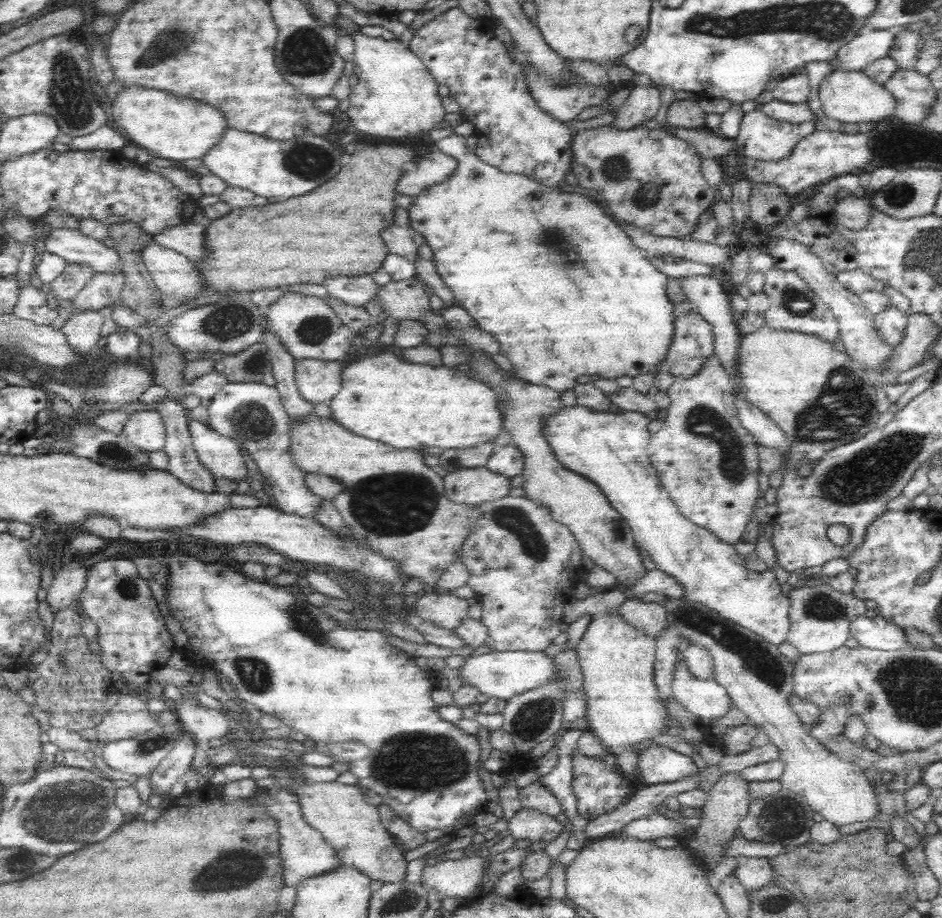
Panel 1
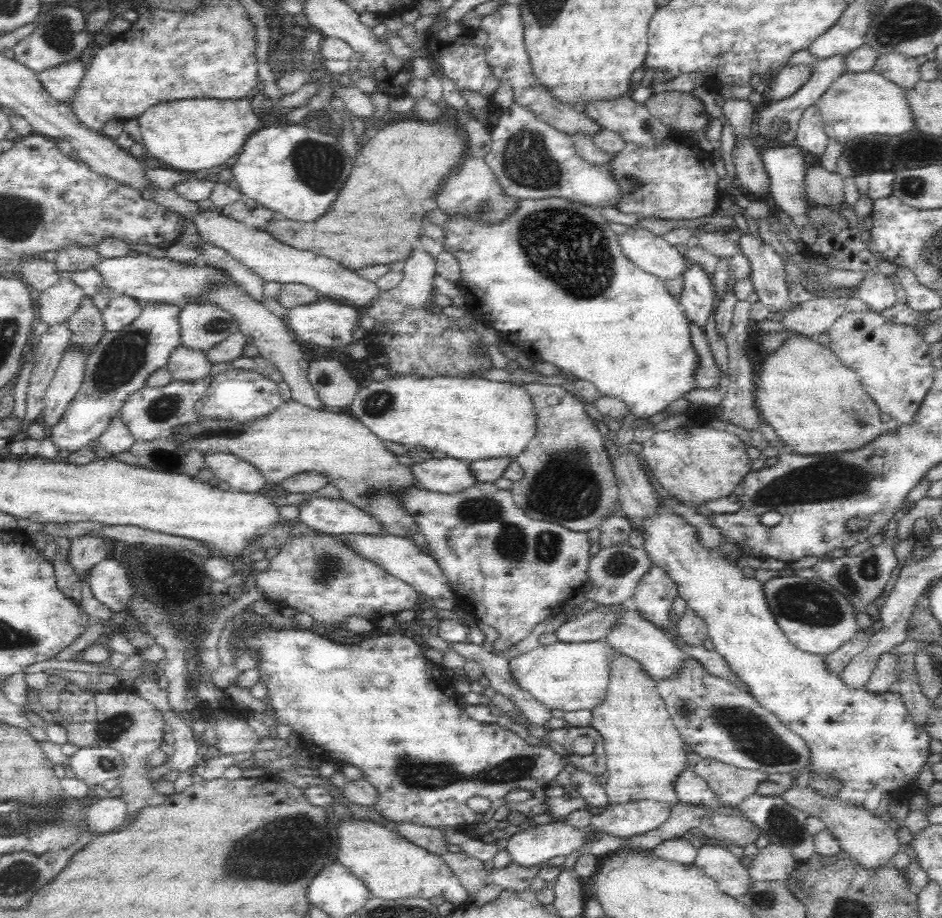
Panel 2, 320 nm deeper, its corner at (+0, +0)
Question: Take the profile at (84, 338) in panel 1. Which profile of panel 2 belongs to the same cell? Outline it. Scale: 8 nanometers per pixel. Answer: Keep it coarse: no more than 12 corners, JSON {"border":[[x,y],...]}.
{"border":[[67,347],[43,400],[54,428],[78,394],[86,353]]}

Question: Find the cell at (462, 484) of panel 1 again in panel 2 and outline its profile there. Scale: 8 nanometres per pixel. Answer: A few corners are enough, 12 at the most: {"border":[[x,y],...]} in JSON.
{"border":[[430,458],[410,466],[415,484],[452,494],[474,486],[470,463]]}

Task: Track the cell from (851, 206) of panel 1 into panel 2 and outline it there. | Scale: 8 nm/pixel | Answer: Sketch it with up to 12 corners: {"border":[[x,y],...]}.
{"border":[[813,164],[804,174],[811,202],[838,210],[844,181]]}

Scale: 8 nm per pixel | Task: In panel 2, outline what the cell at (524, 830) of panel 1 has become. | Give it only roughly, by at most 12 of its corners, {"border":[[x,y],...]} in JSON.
{"border":[[539,825],[512,835],[514,864],[542,865],[568,857],[594,827]]}

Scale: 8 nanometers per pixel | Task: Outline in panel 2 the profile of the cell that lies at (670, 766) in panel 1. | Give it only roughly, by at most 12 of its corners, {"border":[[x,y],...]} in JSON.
{"border":[[692,766],[676,780],[684,805],[720,806],[719,798]]}

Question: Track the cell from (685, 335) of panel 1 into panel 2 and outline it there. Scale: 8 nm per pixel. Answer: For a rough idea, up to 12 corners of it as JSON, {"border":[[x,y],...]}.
{"border":[[688,263],[678,302],[704,329],[716,308],[713,280]]}

